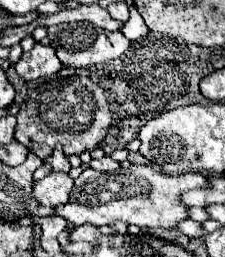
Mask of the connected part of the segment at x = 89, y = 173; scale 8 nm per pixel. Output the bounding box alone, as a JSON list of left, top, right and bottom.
[54,165,208,229]

